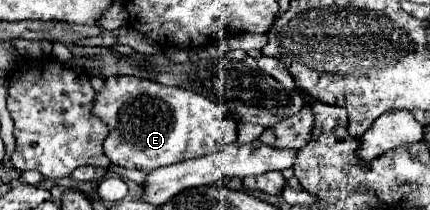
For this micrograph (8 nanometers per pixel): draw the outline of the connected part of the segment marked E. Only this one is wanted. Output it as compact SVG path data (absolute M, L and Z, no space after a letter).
M108 77L96 93L92 113L104 121L108 135L106 157L120 167L154 171L164 165L188 161L218 151L222 143L236 141L236 121L210 99L178 87L164 87L138 77Z

